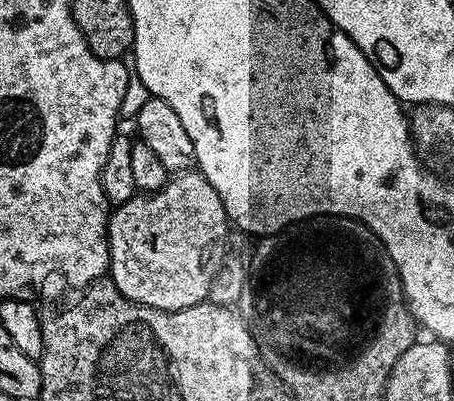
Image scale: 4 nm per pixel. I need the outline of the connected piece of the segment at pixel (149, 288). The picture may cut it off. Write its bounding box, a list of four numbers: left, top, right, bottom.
[109,172,228,310]

